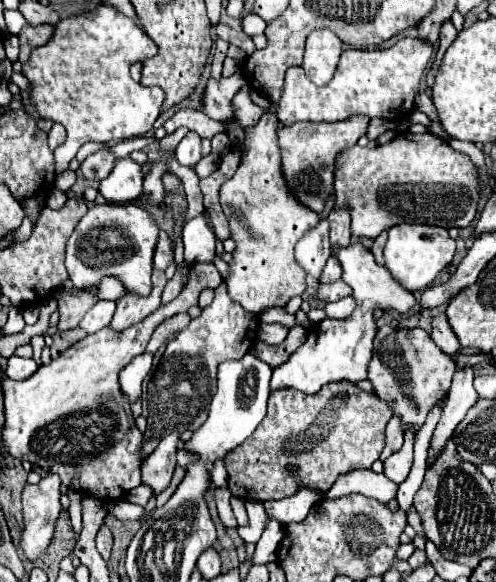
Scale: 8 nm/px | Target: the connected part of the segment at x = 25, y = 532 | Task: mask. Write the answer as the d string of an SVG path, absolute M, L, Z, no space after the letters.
M46 475L38 485L26 485L22 491L22 533L20 533L20 549L24 551L26 559L34 563L40 559L40 555L48 549L54 529L56 529L56 519L62 511L60 505L60 477L58 475Z

